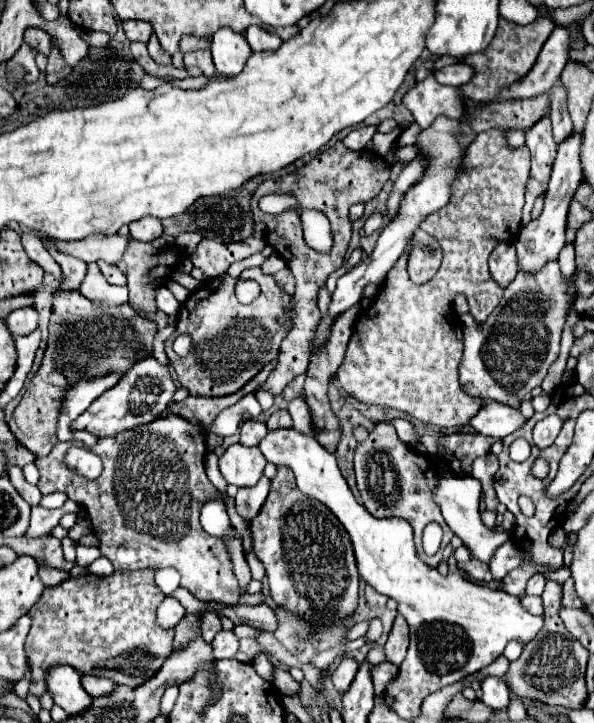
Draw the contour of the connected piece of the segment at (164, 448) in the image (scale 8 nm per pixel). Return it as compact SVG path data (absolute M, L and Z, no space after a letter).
M165 414L147 426L127 430L119 436L101 438L91 448L91 452L95 452L103 460L103 472L95 480L77 476L75 470L71 470L65 464L65 454L71 446L83 446L83 444L57 442L51 454L47 454L41 460L35 460L39 474L41 474L37 488L41 490L41 494L65 492L67 496L71 496L71 500L83 502L85 512L89 514L91 524L93 524L93 534L97 534L99 538L99 550L103 556L111 560L115 570L171 566L171 568L177 568L177 572L181 574L181 586L187 588L199 600L223 602L229 606L239 602L239 596L241 596L239 580L235 580L235 572L231 572L231 562L227 560L227 548L223 548L223 540L215 540L215 536L209 536L207 532L203 532L199 524L199 512L203 508L203 500L207 500L211 492L215 492L215 496L221 498L221 492L209 482L205 474L207 444L199 428L195 428L181 416Z

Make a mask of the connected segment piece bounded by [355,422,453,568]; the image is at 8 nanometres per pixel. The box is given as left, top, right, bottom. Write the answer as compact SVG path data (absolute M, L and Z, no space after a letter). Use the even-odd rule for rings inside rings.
M379 422L369 438L363 442L363 444L357 444L357 450L355 450L355 474L357 474L357 486L359 486L359 492L361 492L361 502L363 506L373 514L373 510L385 510L387 516L399 516L399 518L405 518L413 530L415 530L415 548L417 548L417 554L419 558L429 564L429 566L437 566L443 558L443 548L445 544L451 542L453 538L453 532L451 528L445 524L443 516L441 516L441 510L439 506L433 502L433 496L431 496L431 490L435 486L435 478L437 478L437 472L433 470L431 462L407 448L395 434L393 426L389 424L383 424ZM429 522L437 522L439 526L443 526L443 544L439 548L437 554L433 556L427 556L421 548L421 532L423 528L429 524Z

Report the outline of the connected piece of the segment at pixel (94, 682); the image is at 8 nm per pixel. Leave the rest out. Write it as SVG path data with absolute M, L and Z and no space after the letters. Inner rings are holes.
M83 676L81 684L89 696L105 696L115 688L115 684L111 680L101 678L101 676Z

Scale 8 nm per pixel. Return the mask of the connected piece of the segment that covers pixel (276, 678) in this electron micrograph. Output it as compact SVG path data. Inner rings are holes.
M273 668L273 684L281 694L299 694L299 684L291 678L289 672L281 668Z

